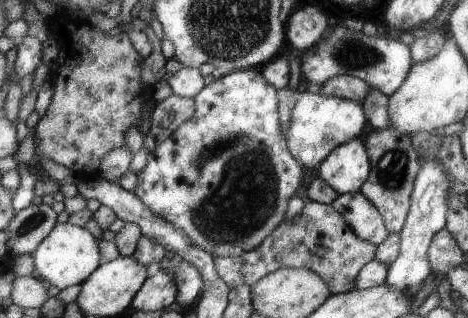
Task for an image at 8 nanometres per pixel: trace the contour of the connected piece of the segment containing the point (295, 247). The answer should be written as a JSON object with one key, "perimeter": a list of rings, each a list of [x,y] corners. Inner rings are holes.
{"perimeter":[[[310,201],[305,204],[304,210],[294,219],[285,219],[282,223],[260,246],[251,251],[243,252],[237,257],[216,257],[217,271],[231,289],[242,285],[255,285],[261,278],[277,271],[282,267],[307,268],[317,272],[328,284],[333,294],[349,293],[354,291],[357,286],[357,278],[361,270],[374,259],[377,255],[377,245],[364,240],[350,226],[346,217],[334,208],[333,204],[319,203]]]}

